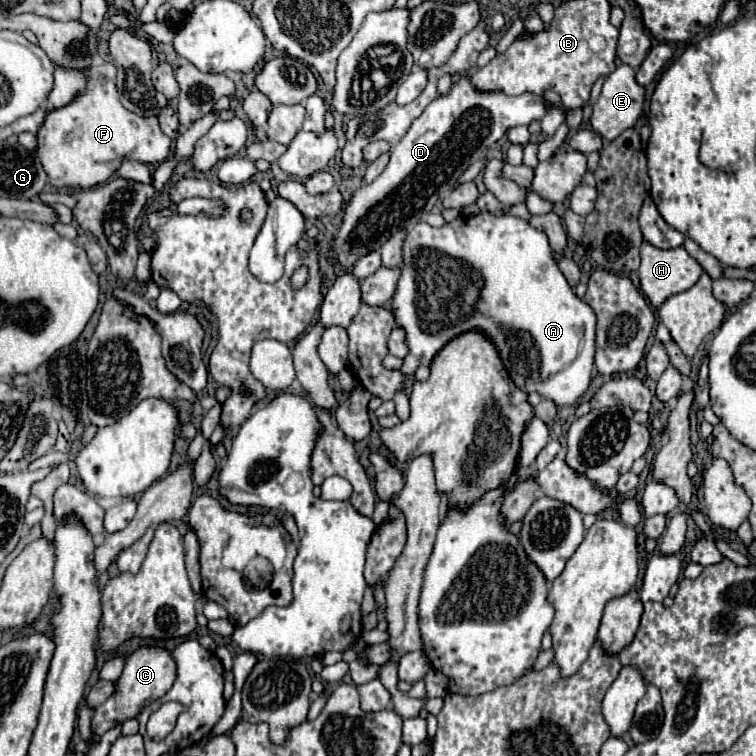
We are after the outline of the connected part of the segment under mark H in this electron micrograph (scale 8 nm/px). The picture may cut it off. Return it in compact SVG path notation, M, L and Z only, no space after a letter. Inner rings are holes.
M643 242L641 246L641 266L639 266L639 278L641 278L641 290L645 292L645 296L649 298L649 302L653 306L659 306L663 300L667 300L669 296L683 292L687 288L691 288L699 276L701 276L703 268L697 264L697 260L693 260L685 248L673 248L673 250L661 250L655 248L649 242Z

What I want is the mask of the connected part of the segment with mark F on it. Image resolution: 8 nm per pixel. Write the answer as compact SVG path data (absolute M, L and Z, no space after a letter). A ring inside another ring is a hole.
M111 62L91 66L85 92L77 100L47 114L37 132L37 156L49 176L49 184L61 188L91 188L105 184L125 158L159 164L169 156L171 140L161 132L155 116L137 116L119 102L115 88L117 68Z

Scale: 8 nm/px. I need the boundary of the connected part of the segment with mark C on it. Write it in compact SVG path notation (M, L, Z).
M141 646L141 648L137 648L125 662L123 674L117 680L115 694L95 710L93 732L103 736L113 724L125 722L127 718L137 716L137 712L145 704L153 702L155 698L161 698L173 686L175 678L177 678L177 664L173 660L173 654L167 648L159 648L159 646Z

